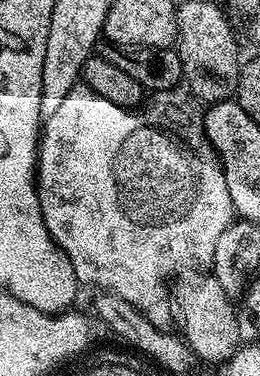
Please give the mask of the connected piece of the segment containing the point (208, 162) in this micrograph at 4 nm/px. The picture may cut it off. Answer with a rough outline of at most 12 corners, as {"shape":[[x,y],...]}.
{"shape":[[72,90],[36,195],[77,283],[161,328],[234,221],[201,107]]}

